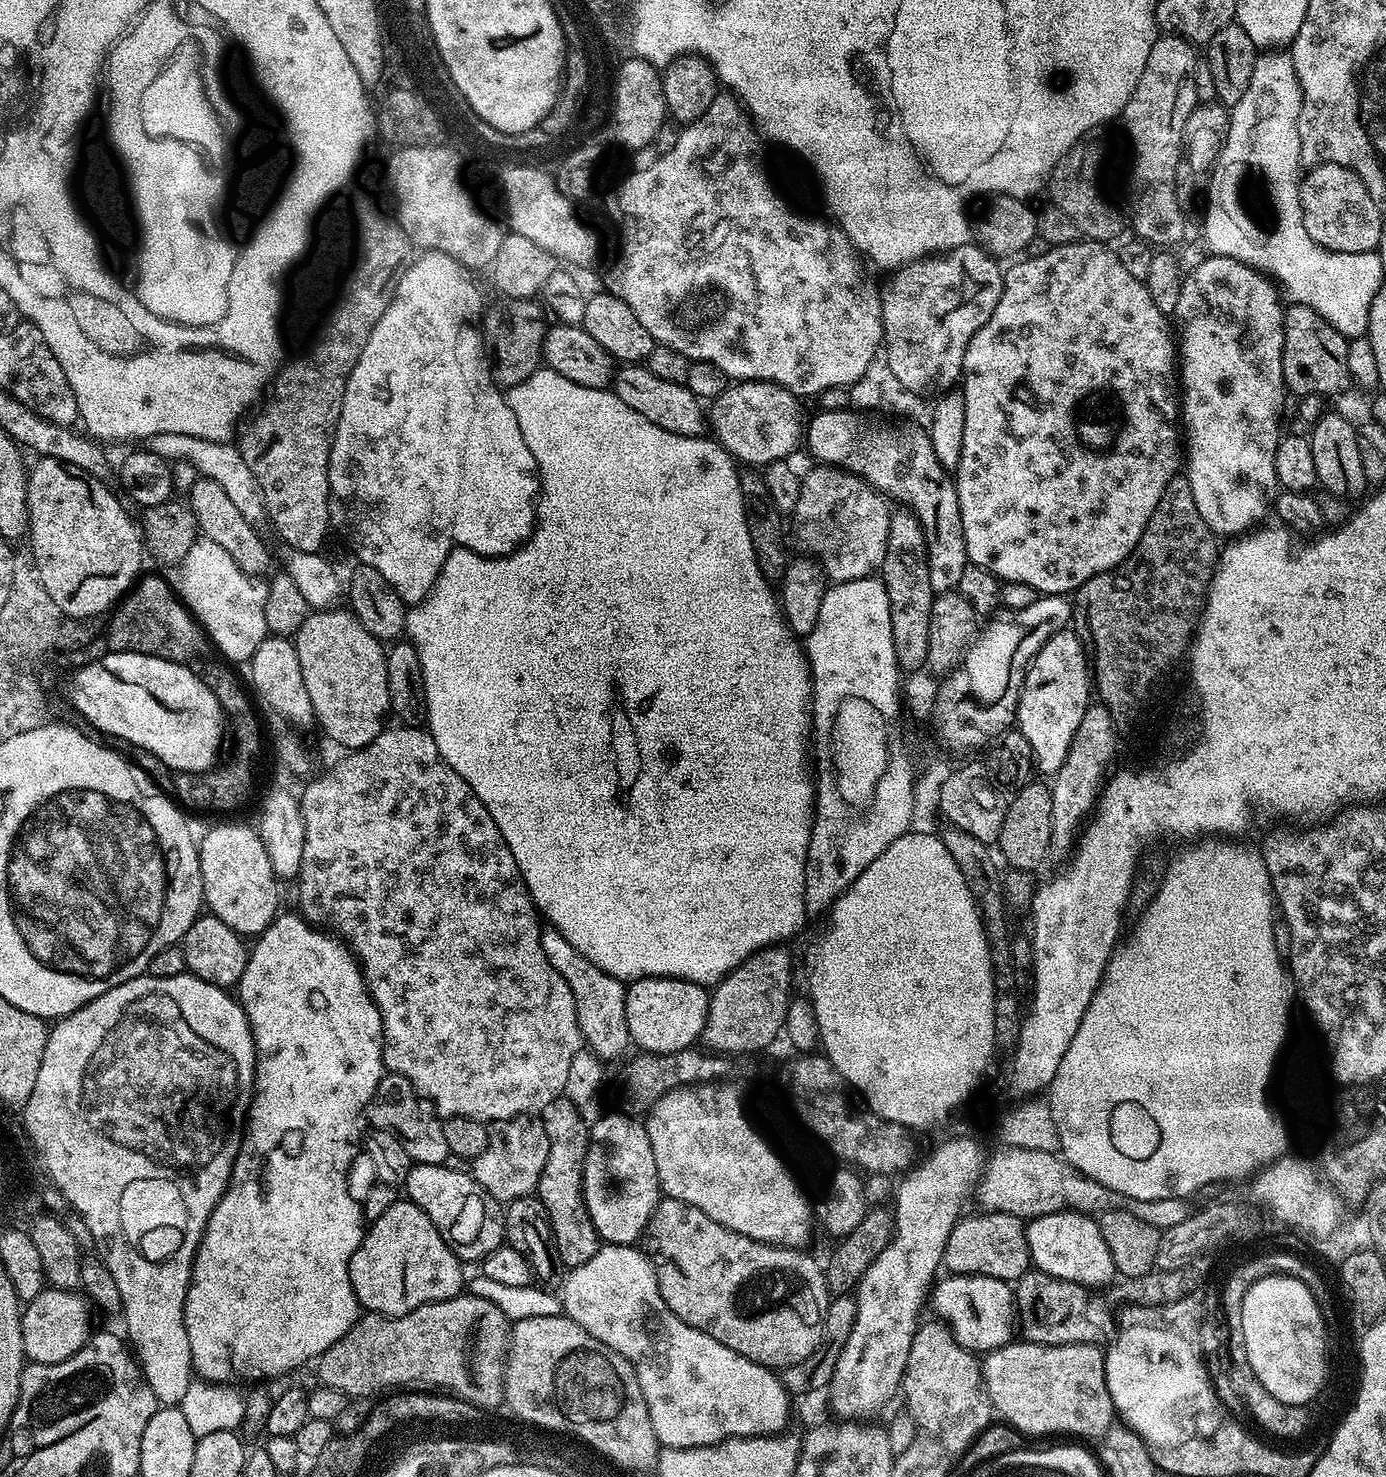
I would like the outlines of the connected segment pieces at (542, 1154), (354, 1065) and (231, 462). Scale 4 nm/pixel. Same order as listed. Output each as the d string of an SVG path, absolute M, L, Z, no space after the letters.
M525 1114L509 1120L494 1120L488 1124L486 1150L472 1161L471 1176L482 1186L482 1190L489 1192L494 1199L501 1202L517 1200L536 1192L542 1170L546 1166L546 1158L550 1158L550 1138L546 1138L546 1126L540 1121L539 1115Z
M285 914L277 915L272 925L268 927L265 932L255 937L254 943L251 945L248 953L246 970L242 974L238 985L238 999L244 1008L244 1012L248 1016L248 1024L252 1027L252 1037L256 1043L256 1083L252 1093L252 1107L248 1110L248 1119L244 1129L244 1141L240 1147L238 1158L232 1167L232 1177L228 1183L227 1190L224 1191L222 1198L218 1202L218 1206L214 1206L214 1210L212 1211L214 1218L208 1219L210 1226L214 1226L214 1228L218 1228L218 1230L234 1230L234 1232L204 1232L204 1237L200 1239L200 1245L198 1246L196 1257L192 1263L192 1280L188 1283L188 1293L186 1294L186 1302L184 1303L184 1321L186 1322L186 1334L190 1338L192 1366L193 1369L196 1369L199 1373L201 1371L203 1373L201 1375L209 1381L227 1381L229 1379L227 1376L231 1374L232 1368L236 1368L238 1375L245 1376L246 1379L252 1380L251 1382L260 1382L265 1378L272 1378L268 1376L278 1376L282 1372L292 1372L295 1368L302 1367L307 1360L309 1360L309 1362L315 1361L327 1348L334 1346L334 1342L338 1342L338 1338L342 1338L342 1334L346 1334L354 1327L362 1312L360 1305L356 1303L354 1290L350 1286L348 1267L350 1266L350 1258L354 1254L354 1250L358 1250L360 1239L364 1237L366 1221L362 1215L362 1208L358 1203L357 1197L355 1200L355 1198L348 1193L348 1167L351 1166L352 1159L355 1158L356 1152L358 1156L358 1153L361 1151L362 1132L360 1136L360 1120L362 1124L362 1117L365 1115L368 1104L374 1098L374 1090L378 1090L378 1082L383 1078L386 1071L384 1066L384 1027L382 1026L382 1018L380 1017L378 1006L374 1003L372 995L368 992L368 983L364 981L364 974L357 957L354 955L352 949L348 947L347 943L335 935L333 935L334 937L327 936L326 933L319 932L316 928L311 928L311 926L303 920L303 918L305 919L303 915L300 915L301 917L284 915Z
M158 434L146 441L147 451L158 454L162 459L173 462L176 459L189 459L197 467L200 476L209 476L234 502L235 508L242 513L246 522L257 526L269 523L268 508L264 504L262 486L254 478L254 470L246 466L246 458L235 443L223 440L203 440L190 434Z

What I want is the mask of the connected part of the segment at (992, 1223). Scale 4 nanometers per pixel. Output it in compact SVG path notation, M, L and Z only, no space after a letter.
M980 1210L973 1216L961 1215L960 1221L946 1238L943 1267L958 1276L985 1276L1015 1282L1023 1272L1029 1271L1028 1233L1019 1216L995 1210Z

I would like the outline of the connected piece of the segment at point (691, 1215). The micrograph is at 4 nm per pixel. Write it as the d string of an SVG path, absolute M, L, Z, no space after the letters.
M667 1198L661 1199L660 1205L656 1207L656 1213L652 1216L652 1221L650 1221L646 1229L647 1240L648 1248L646 1247L646 1252L653 1266L656 1267L658 1286L666 1306L670 1306L670 1310L674 1310L674 1314L678 1314L678 1318L685 1320L692 1328L702 1330L706 1334L710 1334L710 1338L722 1342L722 1346L730 1346L730 1350L750 1358L750 1362L760 1364L764 1368L783 1370L789 1368L792 1364L802 1362L823 1341L830 1299L828 1277L821 1261L819 1264L810 1253L804 1252L808 1250L780 1248L776 1244L763 1244L754 1238L746 1238L742 1234L738 1234L734 1230L714 1222L714 1218L710 1218L710 1214L702 1214L702 1210L698 1210L698 1206L690 1206L681 1200L670 1200Z

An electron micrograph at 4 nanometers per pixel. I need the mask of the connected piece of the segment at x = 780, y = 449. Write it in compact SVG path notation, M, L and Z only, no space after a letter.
M769 380L732 382L722 395L711 401L710 432L716 443L741 465L767 466L784 462L802 444L800 404L801 401L793 392L771 384Z

